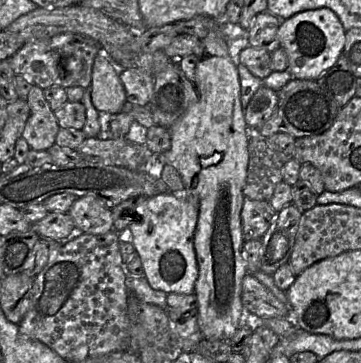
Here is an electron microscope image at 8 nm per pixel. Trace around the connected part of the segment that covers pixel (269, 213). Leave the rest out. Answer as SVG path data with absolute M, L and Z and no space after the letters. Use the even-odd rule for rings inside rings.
M245 198L241 210L244 241L261 240L277 213L267 201Z

